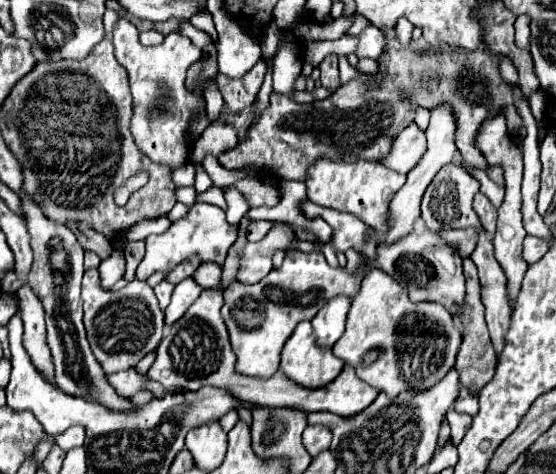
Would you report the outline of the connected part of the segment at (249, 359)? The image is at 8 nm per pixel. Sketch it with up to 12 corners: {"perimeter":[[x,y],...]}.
{"perimeter":[[287,251],[255,285],[225,289],[237,373],[271,377],[299,321],[363,275]]}

